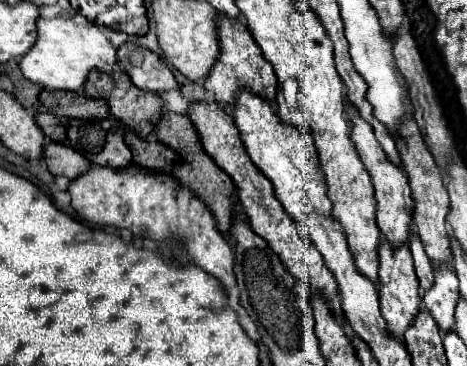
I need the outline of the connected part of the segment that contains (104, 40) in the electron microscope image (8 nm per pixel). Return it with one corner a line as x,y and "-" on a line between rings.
54,17
38,21
38,39
32,49
20,59
20,69
26,79
50,91
82,91
92,69
114,73
118,69
116,49
102,29
94,23
76,23
72,19

